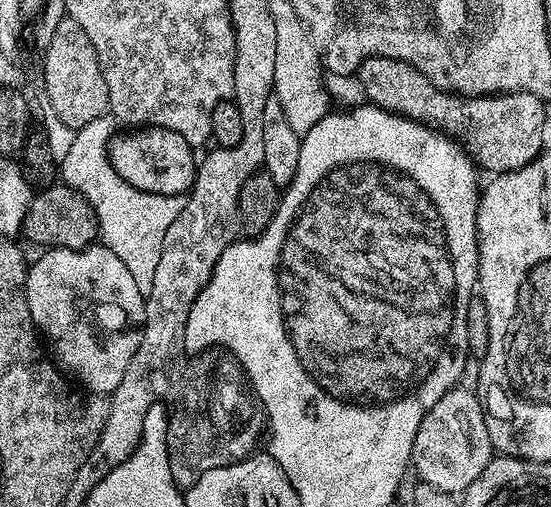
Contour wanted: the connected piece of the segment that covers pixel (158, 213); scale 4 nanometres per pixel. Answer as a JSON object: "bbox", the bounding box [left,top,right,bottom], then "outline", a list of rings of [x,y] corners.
{"bbox":[61,115,187,295],"outline":[[[110,115],[93,119],[93,123],[85,123],[85,127],[74,130],[72,137],[75,138],[67,154],[61,157],[61,181],[85,195],[99,224],[98,240],[113,251],[125,267],[129,267],[129,275],[133,275],[137,282],[137,291],[146,295],[153,287],[153,274],[157,271],[157,262],[161,260],[161,247],[165,247],[165,231],[169,231],[169,223],[181,215],[187,197],[166,197],[137,191],[137,187],[125,183],[125,179],[113,171],[113,163],[107,154],[108,144],[116,133],[117,122]]]}

